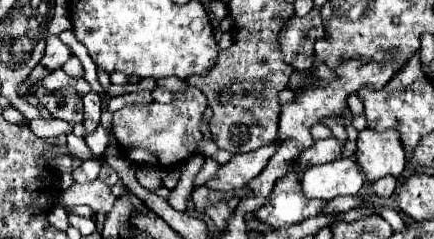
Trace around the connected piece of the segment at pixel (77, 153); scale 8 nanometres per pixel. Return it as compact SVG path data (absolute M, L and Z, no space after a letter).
M73 133L67 135L67 148L69 151L69 156L73 159L88 160L88 159L98 159L102 162L101 157L95 156L87 148L84 138L75 136Z

